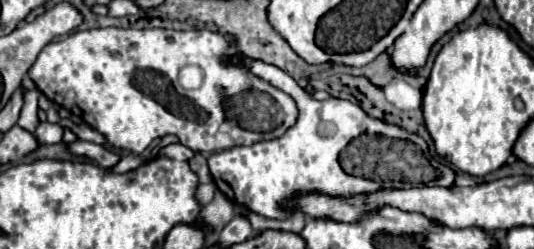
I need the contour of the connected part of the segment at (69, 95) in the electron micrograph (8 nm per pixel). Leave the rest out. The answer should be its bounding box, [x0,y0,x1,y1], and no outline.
[28,29,298,153]

